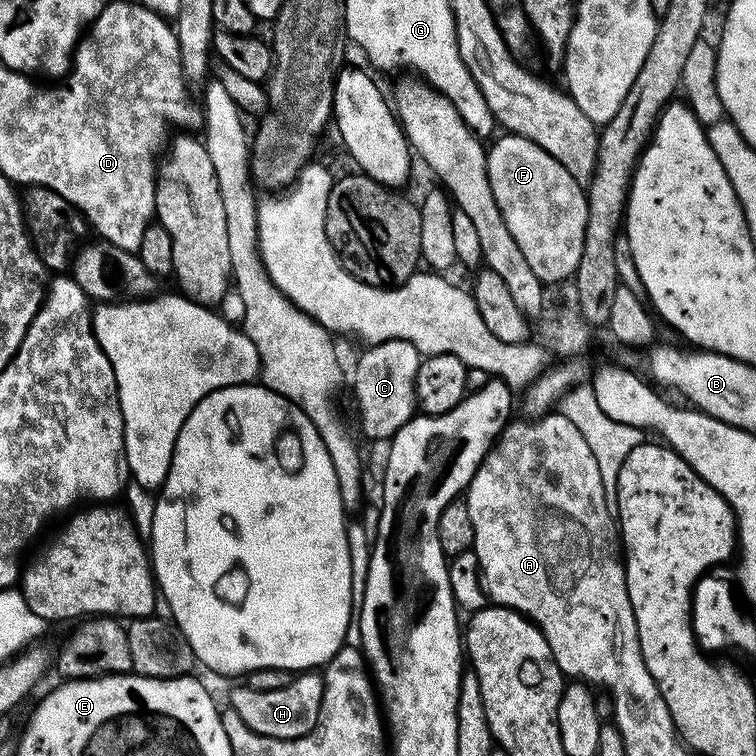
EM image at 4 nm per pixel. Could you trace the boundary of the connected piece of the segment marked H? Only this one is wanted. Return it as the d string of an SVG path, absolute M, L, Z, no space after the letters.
M308 670L297 675L285 689L254 690L247 686L234 689L230 711L238 714L238 718L242 718L242 722L246 722L250 730L254 730L254 734L262 734L266 738L293 740L302 738L310 734L310 730L314 730L318 714L322 710L323 697L323 675L319 671Z

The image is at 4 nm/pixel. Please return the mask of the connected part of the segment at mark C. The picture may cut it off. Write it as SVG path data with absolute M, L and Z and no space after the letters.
M387 340L363 350L352 372L352 392L356 395L360 428L370 439L388 442L417 411L416 375L422 354L408 340Z

